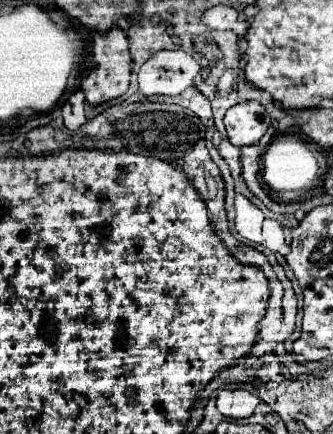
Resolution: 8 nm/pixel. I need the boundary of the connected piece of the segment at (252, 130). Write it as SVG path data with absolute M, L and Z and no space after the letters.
M247 101L231 107L225 113L225 131L233 145L253 145L257 143L271 125L271 117L259 101Z

